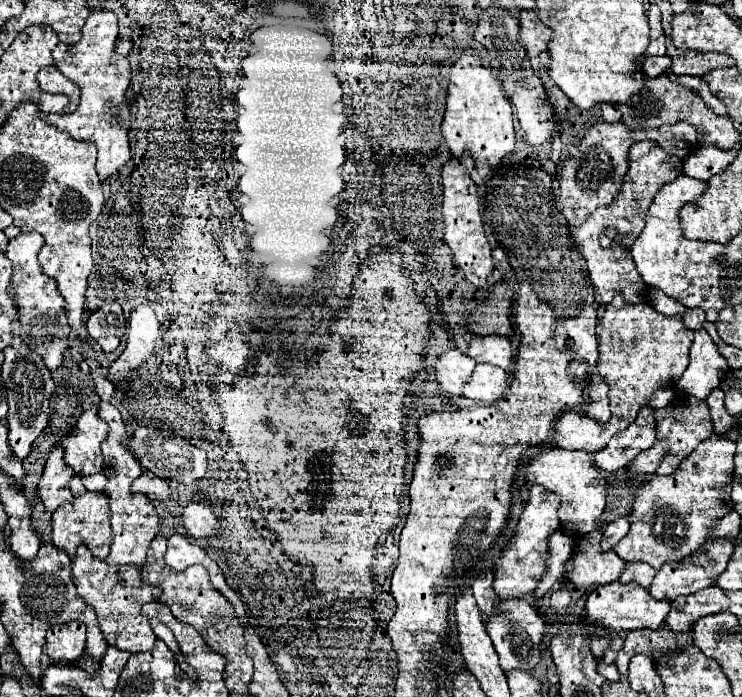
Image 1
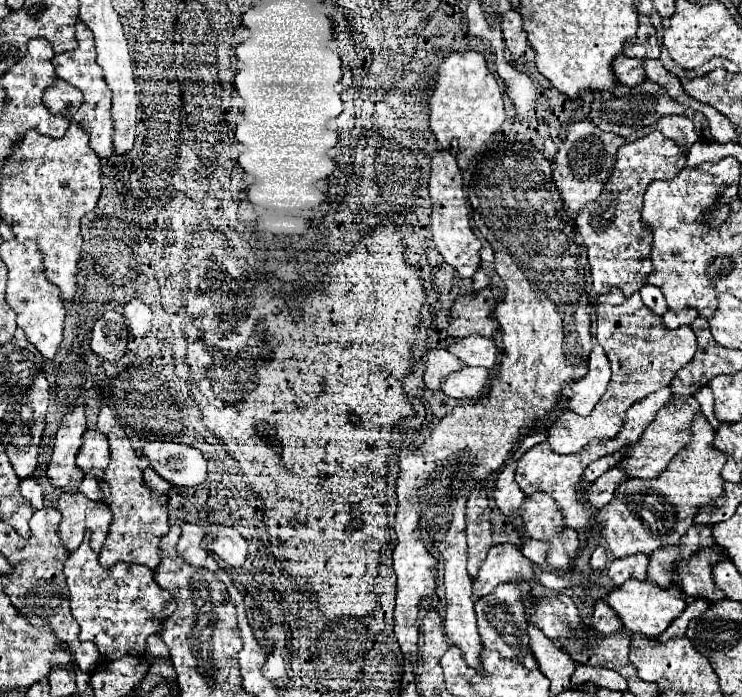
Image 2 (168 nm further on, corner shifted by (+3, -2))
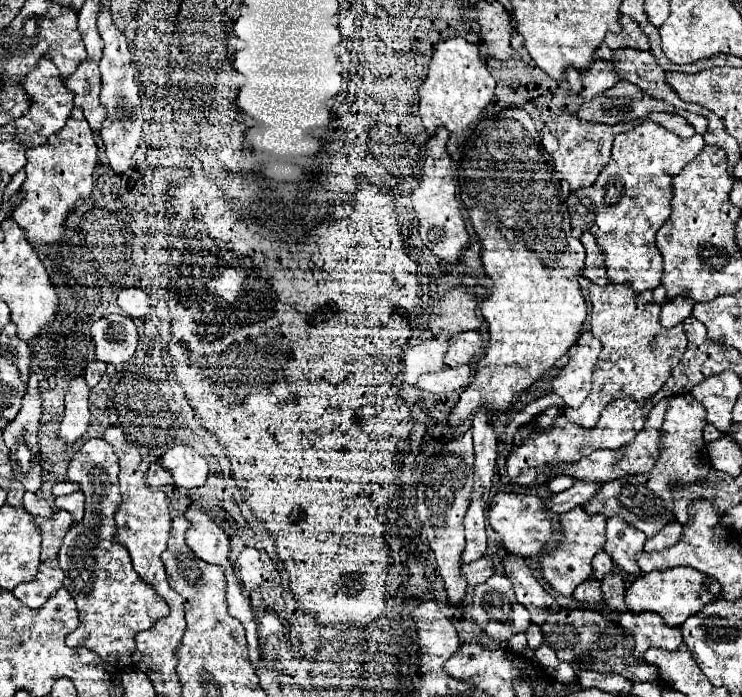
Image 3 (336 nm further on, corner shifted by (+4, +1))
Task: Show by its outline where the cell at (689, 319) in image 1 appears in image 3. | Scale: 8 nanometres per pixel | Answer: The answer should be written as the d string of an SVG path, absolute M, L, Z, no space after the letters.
M678 297L678 299L668 299L662 303L662 315L660 315L660 323L664 327L674 327L678 323L682 323L686 317L692 315L694 301L686 299L686 297Z

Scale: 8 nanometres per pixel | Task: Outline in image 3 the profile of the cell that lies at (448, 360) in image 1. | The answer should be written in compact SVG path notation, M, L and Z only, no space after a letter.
M438 339L410 347L404 357L404 381L414 385L422 373L444 369L446 367L442 361L444 355L446 355L446 345L440 343Z

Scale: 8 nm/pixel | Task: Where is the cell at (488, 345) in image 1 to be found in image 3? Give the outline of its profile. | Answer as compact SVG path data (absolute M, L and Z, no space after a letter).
M464 331L454 335L448 341L448 351L444 357L444 363L448 367L474 363L484 353L484 341L476 331Z

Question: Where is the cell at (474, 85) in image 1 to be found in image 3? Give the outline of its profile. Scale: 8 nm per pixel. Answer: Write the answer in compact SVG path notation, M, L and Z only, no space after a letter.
M464 37L440 41L430 59L428 75L418 91L418 115L428 135L434 135L436 129L444 125L450 131L448 153L456 153L458 145L464 143L468 131L474 129L474 125L482 119L484 107L494 97L494 87L496 81L486 65L480 61L480 51L474 43L468 43Z

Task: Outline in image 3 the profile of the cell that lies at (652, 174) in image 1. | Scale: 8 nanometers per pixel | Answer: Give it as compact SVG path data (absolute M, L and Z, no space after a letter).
M644 121L614 139L612 157L598 181L572 191L566 199L572 225L590 231L606 251L610 283L628 283L634 291L656 289L662 277L662 255L654 243L658 229L670 217L672 177L704 149L704 137L680 139L664 127Z

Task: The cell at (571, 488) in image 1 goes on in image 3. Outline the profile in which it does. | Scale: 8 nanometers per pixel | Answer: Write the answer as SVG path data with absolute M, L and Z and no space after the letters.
M616 399L614 403L608 403L606 409L602 411L596 427L592 429L584 429L578 427L574 423L570 423L564 413L558 413L554 425L546 431L528 431L522 433L522 443L516 445L512 449L512 453L508 455L508 475L510 479L516 479L522 469L530 469L530 467L540 467L540 465L560 465L560 463L574 463L584 455L590 455L596 449L620 449L622 445L630 443L638 431L642 431L646 415L652 409L652 401L646 399L646 403L638 403L634 399Z

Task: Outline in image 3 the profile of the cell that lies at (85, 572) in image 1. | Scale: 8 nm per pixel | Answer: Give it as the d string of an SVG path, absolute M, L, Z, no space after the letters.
M88 439L68 465L68 481L80 485L80 491L86 495L86 509L84 509L84 519L80 523L74 523L70 531L64 535L58 553L60 567L64 571L64 587L70 591L72 599L76 601L78 615L80 615L80 627L78 631L66 637L66 643L70 647L86 647L98 653L108 663L124 669L132 665L132 653L136 651L136 635L140 631L150 629L156 621L166 617L168 605L156 595L152 587L140 581L140 577L132 569L128 551L122 545L114 543L114 531L116 531L114 513L118 511L120 491L118 491L118 457L114 455L110 443L106 443L104 439Z

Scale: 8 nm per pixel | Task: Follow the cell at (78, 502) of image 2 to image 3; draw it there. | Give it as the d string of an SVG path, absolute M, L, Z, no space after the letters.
M76 491L66 497L56 497L56 507L68 511L72 515L74 523L78 523L84 517L84 493Z

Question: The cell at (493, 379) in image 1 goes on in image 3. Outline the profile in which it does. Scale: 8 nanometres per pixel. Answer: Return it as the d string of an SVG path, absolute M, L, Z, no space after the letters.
M462 365L462 367L446 367L442 371L436 371L436 373L426 373L418 379L416 387L418 389L424 389L424 391L430 391L430 393L452 393L460 387L466 387L470 383L470 377L472 377L472 369L468 365Z

